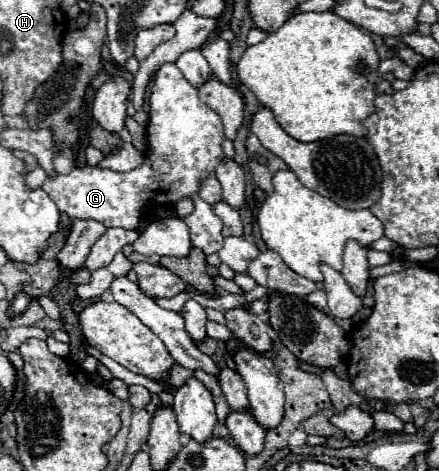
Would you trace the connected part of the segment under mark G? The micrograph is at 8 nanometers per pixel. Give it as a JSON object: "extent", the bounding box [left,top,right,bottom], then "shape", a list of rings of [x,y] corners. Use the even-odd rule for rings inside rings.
{"extent":[42,64,224,256],"shape":[[[162,64],[150,86],[150,122],[146,126],[148,156],[142,166],[130,172],[114,172],[98,166],[74,168],[66,176],[48,178],[42,188],[56,202],[60,212],[72,220],[96,220],[106,228],[120,226],[138,230],[142,212],[152,204],[172,204],[182,198],[194,202],[194,212],[184,218],[190,228],[192,246],[200,248],[206,256],[218,252],[224,244],[222,220],[214,214],[212,206],[204,202],[198,192],[206,178],[214,176],[216,166],[224,160],[222,140],[224,126],[220,116],[210,110],[200,98],[198,88],[188,84],[176,64]]]}

